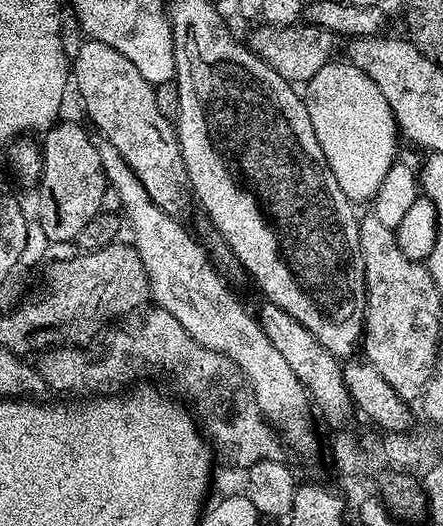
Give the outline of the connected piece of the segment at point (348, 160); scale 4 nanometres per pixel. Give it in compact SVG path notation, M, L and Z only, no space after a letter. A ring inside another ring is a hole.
M330 63L321 67L305 90L317 143L321 143L321 151L325 151L333 175L337 175L341 191L345 191L353 203L370 202L397 160L395 148L400 141L395 116L389 103L385 103L385 95L381 95L377 83L373 83L365 71L349 63Z

